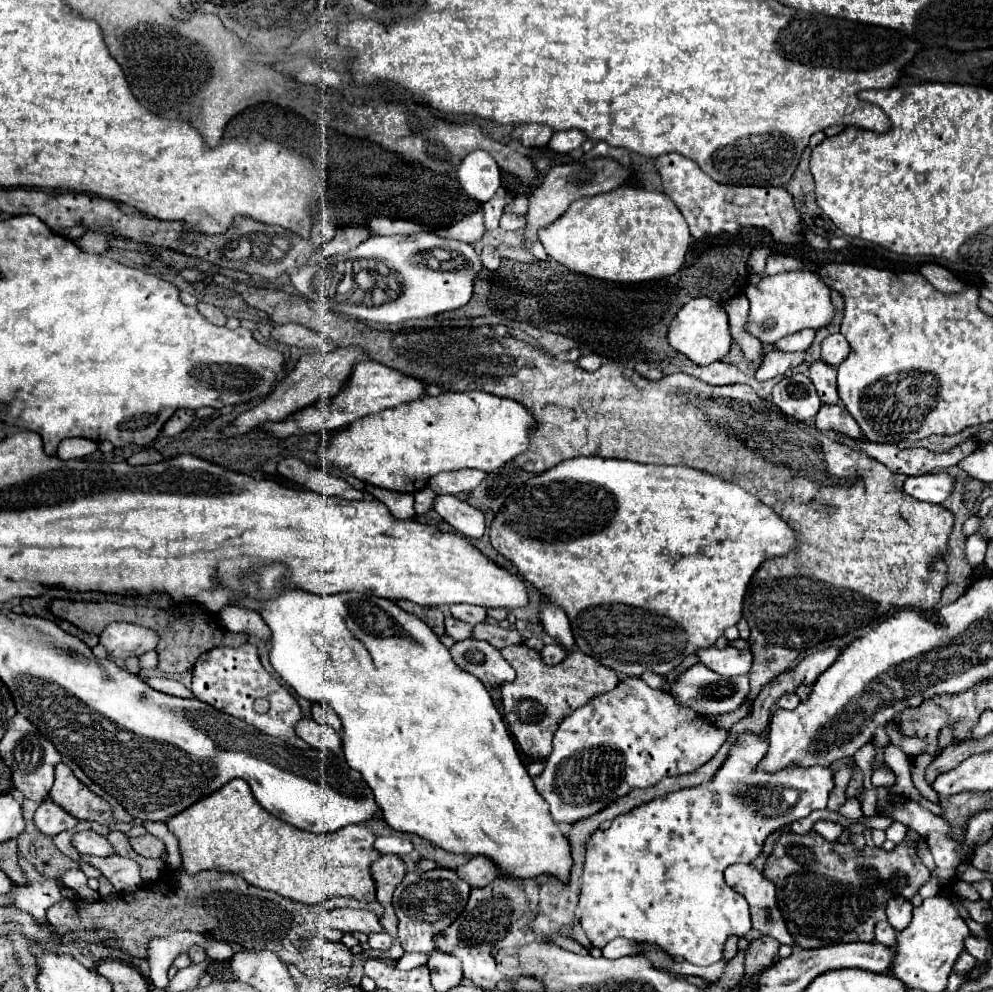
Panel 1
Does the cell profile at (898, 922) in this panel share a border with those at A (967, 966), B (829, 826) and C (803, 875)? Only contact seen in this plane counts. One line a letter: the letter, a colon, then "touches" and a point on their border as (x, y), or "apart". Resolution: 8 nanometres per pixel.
A: apart
B: apart
C: touches (887, 902)

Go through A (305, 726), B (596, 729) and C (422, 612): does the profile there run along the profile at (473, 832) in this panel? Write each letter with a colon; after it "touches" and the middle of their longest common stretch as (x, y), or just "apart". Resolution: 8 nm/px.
A: touches (341, 741)
B: touches (548, 805)
C: touches (417, 617)

